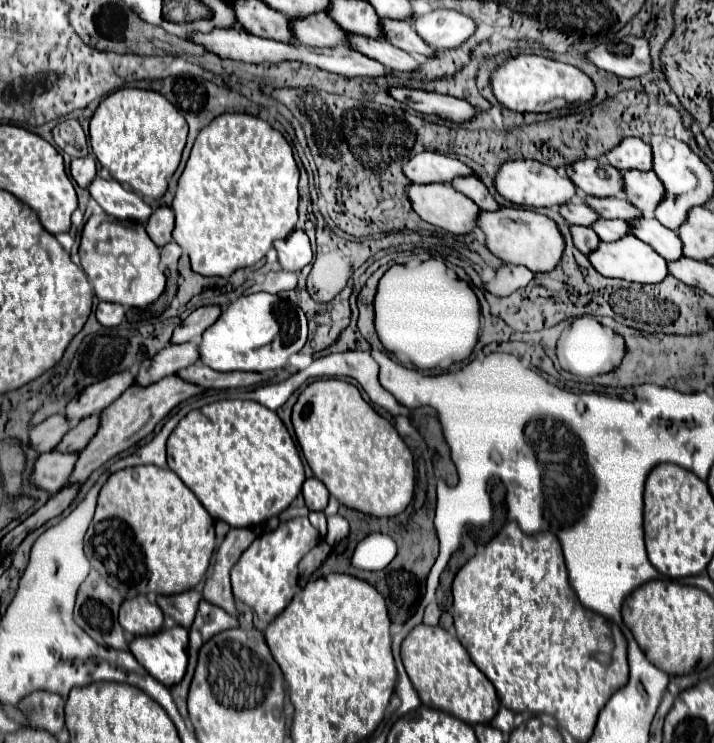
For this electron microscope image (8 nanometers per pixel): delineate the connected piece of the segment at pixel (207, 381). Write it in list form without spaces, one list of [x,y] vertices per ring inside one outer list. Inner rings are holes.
[[[192,364],[184,370],[178,370],[176,376],[180,376],[184,382],[196,384],[200,388],[240,388],[240,386],[252,386],[262,380],[260,374],[254,372],[216,372],[204,364]]]

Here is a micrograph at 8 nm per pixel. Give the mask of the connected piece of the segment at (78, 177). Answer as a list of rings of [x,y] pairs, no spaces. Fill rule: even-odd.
[[[92,156],[88,158],[76,158],[70,164],[70,174],[76,180],[76,184],[80,188],[88,188],[88,184],[94,180],[96,176],[96,160]]]

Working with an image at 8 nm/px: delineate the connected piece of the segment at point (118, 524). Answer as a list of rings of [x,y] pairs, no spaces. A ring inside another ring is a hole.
[[[134,466],[114,472],[98,494],[96,512],[84,536],[84,552],[92,568],[96,568],[98,574],[124,596],[148,592],[178,594],[194,588],[210,564],[214,546],[216,536],[212,516],[172,470],[156,466]]]

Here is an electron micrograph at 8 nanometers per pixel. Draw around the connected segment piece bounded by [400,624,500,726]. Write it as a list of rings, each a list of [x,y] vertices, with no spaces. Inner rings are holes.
[[[418,624],[402,642],[402,662],[424,706],[446,710],[448,714],[474,724],[488,724],[500,708],[490,680],[476,668],[462,644],[440,626]]]

